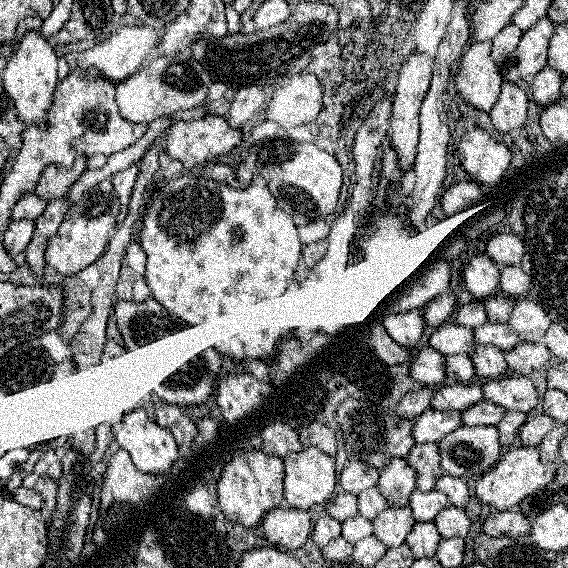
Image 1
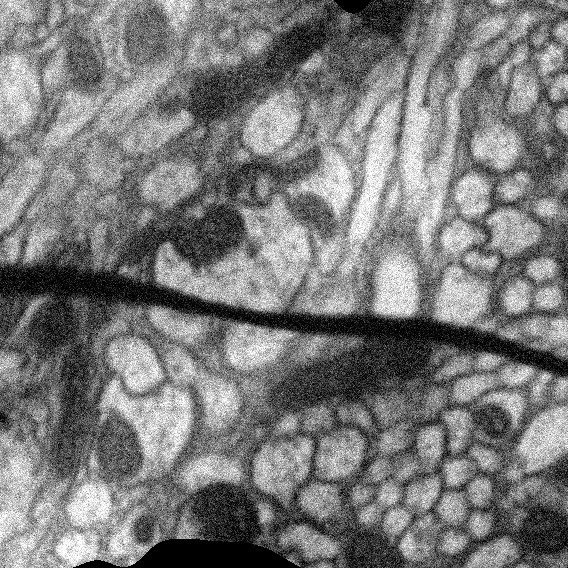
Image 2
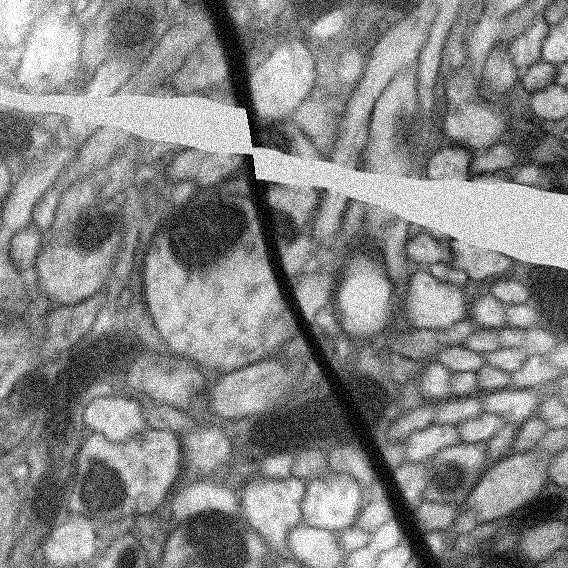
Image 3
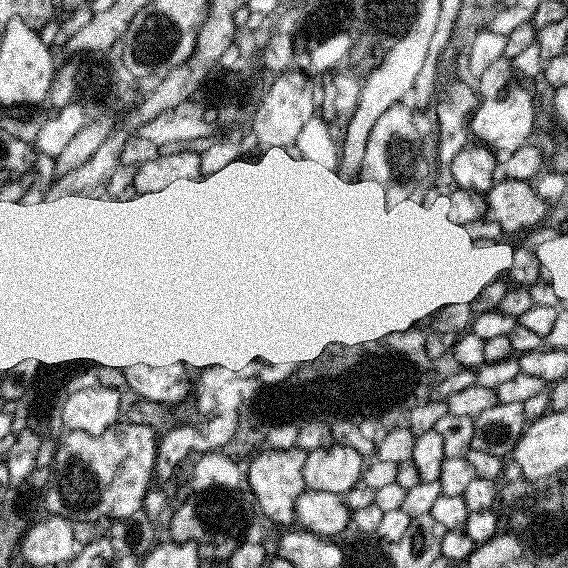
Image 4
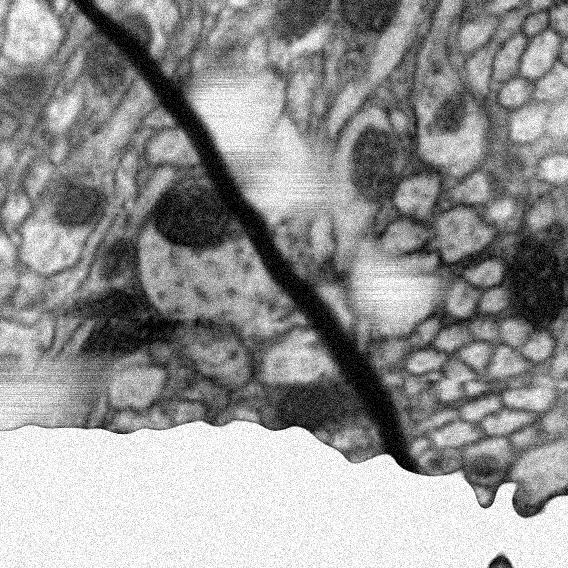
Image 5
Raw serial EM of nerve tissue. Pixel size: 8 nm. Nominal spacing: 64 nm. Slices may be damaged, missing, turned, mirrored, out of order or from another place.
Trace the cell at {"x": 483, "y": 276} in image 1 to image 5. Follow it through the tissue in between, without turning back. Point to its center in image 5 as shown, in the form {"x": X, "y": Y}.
{"x": 462, "y": 300}

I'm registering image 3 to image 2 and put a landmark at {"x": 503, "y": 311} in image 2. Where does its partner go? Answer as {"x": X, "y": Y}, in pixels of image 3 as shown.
{"x": 473, "y": 320}

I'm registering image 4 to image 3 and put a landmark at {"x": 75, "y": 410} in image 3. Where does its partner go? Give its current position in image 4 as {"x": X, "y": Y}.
{"x": 55, "y": 405}

